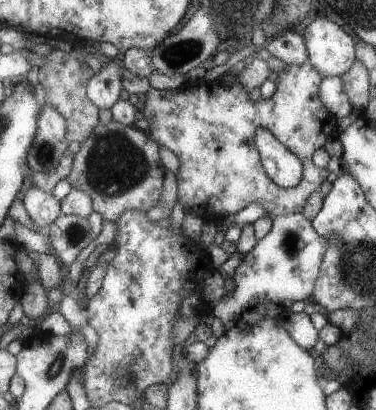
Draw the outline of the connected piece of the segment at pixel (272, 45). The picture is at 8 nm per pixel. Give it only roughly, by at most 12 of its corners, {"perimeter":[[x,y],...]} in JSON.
{"perimeter":[[296,29],[282,32],[265,46],[271,56],[296,66],[309,60]]}

